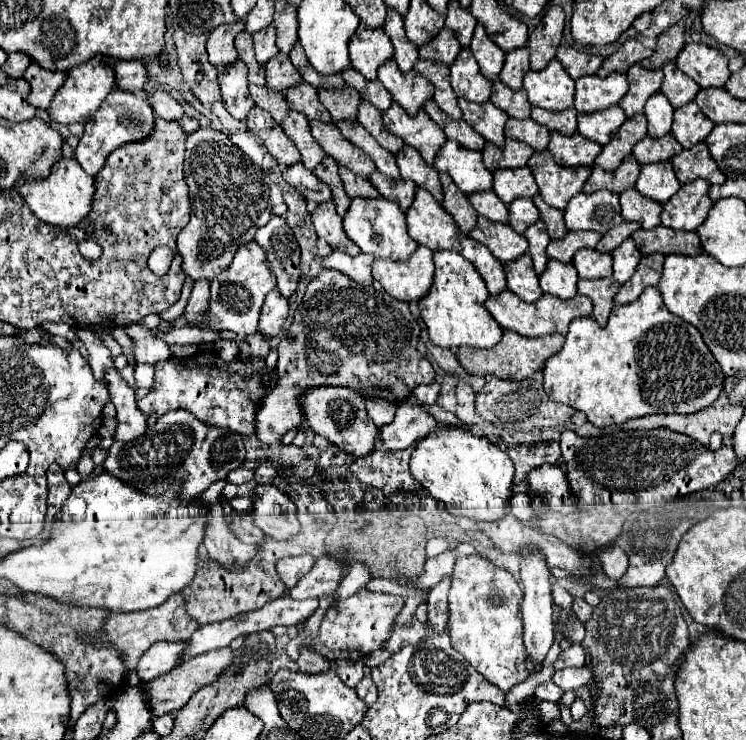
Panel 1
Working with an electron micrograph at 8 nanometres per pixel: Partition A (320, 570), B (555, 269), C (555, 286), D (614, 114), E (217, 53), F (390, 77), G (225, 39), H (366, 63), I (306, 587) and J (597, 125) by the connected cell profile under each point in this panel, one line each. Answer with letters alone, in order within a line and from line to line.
A I
B C
D J
E G
F
H

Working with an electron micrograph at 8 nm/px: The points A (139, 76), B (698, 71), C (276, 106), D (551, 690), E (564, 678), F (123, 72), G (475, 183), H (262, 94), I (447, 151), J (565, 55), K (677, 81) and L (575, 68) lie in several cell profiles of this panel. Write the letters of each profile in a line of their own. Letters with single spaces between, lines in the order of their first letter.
A F
B
C H
D
E
G I
J L
K

